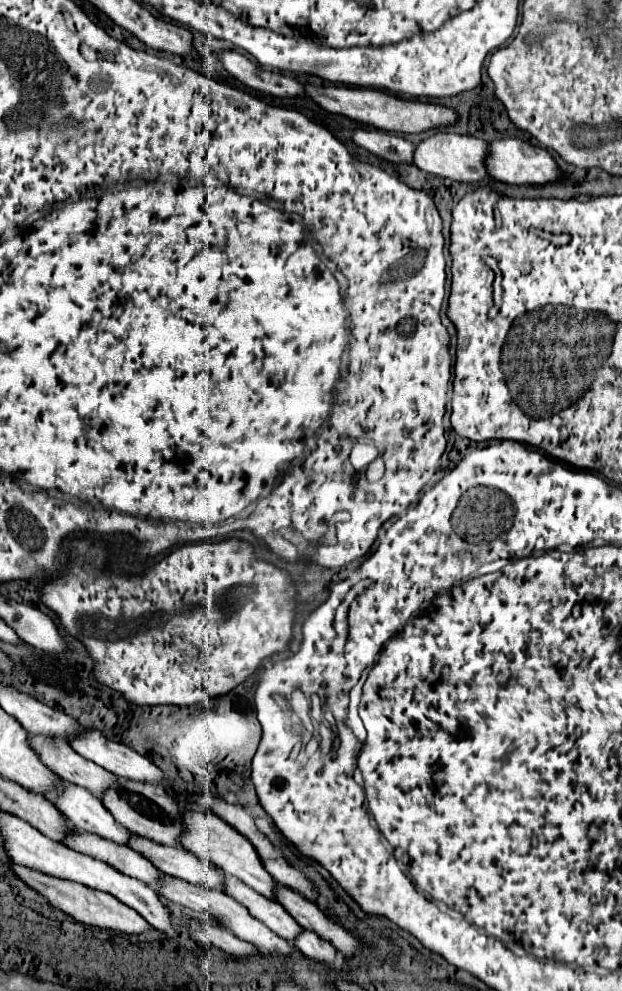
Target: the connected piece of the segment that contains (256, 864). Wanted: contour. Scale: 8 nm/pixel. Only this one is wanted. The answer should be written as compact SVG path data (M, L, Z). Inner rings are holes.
M187 809L187 835L183 839L183 847L187 851L191 851L193 855L197 855L199 859L213 863L221 871L239 877L249 887L253 887L255 891L259 891L261 895L265 895L267 899L275 899L273 897L275 881L265 871L265 867L263 867L263 863L261 863L255 847L243 835L239 835L239 831L235 831L231 825L227 825L223 819L219 819L215 813Z

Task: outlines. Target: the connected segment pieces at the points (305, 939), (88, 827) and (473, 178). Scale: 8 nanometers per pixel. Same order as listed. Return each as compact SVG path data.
M303 929L299 933L299 939L295 939L295 947L309 959L313 961L319 961L319 963L327 963L331 967L337 967L335 965L335 947L331 943L327 943L325 939L321 939L319 935L315 935L315 931L307 931Z
M67 783L67 791L63 791L63 795L51 797L55 801L55 807L79 831L89 831L115 843L127 845L131 837L129 829L119 825L113 815L103 807L101 799L91 795L91 791L83 791L83 787L75 787L75 783Z
M439 131L433 137L421 141L415 149L415 165L431 175L445 177L457 183L481 183L481 181L491 181L493 177L489 175L485 167L485 157L487 157L487 143L481 139L475 139L471 135L455 135L447 131Z

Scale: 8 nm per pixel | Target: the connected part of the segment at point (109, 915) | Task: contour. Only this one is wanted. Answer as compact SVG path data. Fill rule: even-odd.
M11 865L11 871L29 887L33 887L41 897L45 897L49 901L49 905L53 905L55 909L61 909L63 913L71 915L75 921L85 923L85 925L95 925L101 929L113 929L113 931L123 931L123 933L143 933L147 929L151 929L147 925L147 921L143 921L143 917L123 905L119 899L109 897L107 893L95 891L91 887L83 887L81 883L71 883L65 879L55 879L53 875L43 875L39 871L31 871L29 867L19 867L19 865Z

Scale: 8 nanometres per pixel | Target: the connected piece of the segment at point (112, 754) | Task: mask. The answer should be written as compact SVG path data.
M83 731L83 735L79 735L79 739L75 739L71 747L81 757L97 763L99 767L119 777L149 783L159 783L165 779L165 773L157 765L153 765L131 747L109 741L101 731Z

